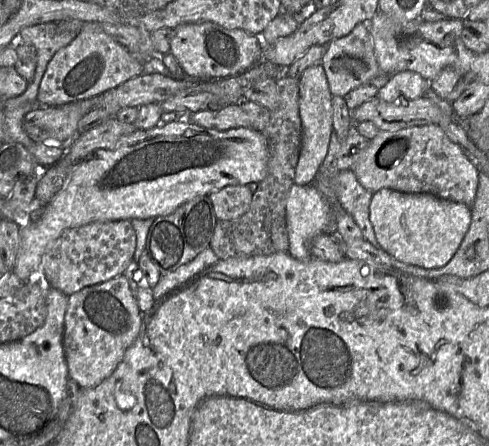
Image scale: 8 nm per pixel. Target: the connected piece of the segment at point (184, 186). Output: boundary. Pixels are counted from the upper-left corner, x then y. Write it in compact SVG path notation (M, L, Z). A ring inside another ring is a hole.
M173 121L170 123L160 123L149 129L137 129L131 134L122 137L115 149L97 149L84 160L75 163L61 189L54 195L50 202L43 208L40 216L35 220L30 220L20 227L19 232L19 249L16 256L14 267L11 271L22 281L27 282L35 280L34 277L41 271L41 259L49 245L53 243L61 233L69 228L76 228L92 222L109 222L119 220L131 220L156 218L158 216L168 215L175 211L183 203L197 196L209 195L228 185L247 185L249 183L259 183L267 175L268 168L268 148L262 132L238 127L228 130L217 130L213 128L202 127L193 124L190 121Z

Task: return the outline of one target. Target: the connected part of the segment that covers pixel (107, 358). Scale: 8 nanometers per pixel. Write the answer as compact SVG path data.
M123 274L68 296L63 347L69 378L80 388L98 386L115 371L141 326L142 312Z

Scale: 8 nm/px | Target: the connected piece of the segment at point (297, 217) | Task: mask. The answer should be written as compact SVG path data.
M292 185L286 202L288 253L292 257L300 261L312 258L309 244L316 235L327 232L331 211L330 201L315 185Z

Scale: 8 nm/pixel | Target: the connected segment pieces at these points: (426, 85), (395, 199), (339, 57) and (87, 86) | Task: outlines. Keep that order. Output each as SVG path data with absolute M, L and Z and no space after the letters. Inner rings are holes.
M410 71L390 76L386 85L377 93L376 98L386 102L407 101L423 97L431 90L431 82L420 74Z
M383 188L373 193L369 219L380 247L395 259L427 269L446 265L471 224L471 211L462 203L427 193L404 193Z
M360 23L346 36L332 40L320 61L332 96L344 97L350 91L382 74L375 56L374 42L368 23Z
M84 23L77 36L49 61L37 95L43 106L62 106L92 98L141 75L143 64L120 43L105 34L100 23Z

